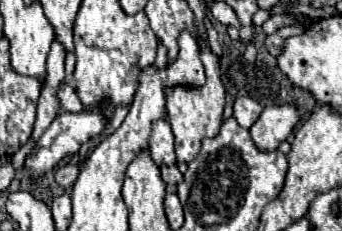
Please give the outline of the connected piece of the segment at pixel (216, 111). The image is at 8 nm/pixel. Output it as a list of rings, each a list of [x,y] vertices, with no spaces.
[[[205,47],[201,49],[203,55],[203,67],[205,67],[205,85],[203,87],[173,87],[165,89],[167,95],[167,121],[171,123],[173,135],[175,135],[175,153],[177,163],[189,163],[197,157],[201,149],[201,141],[205,137],[215,137],[219,133],[219,127],[223,123],[223,105],[225,105],[225,87],[219,77],[219,61],[217,55]]]

